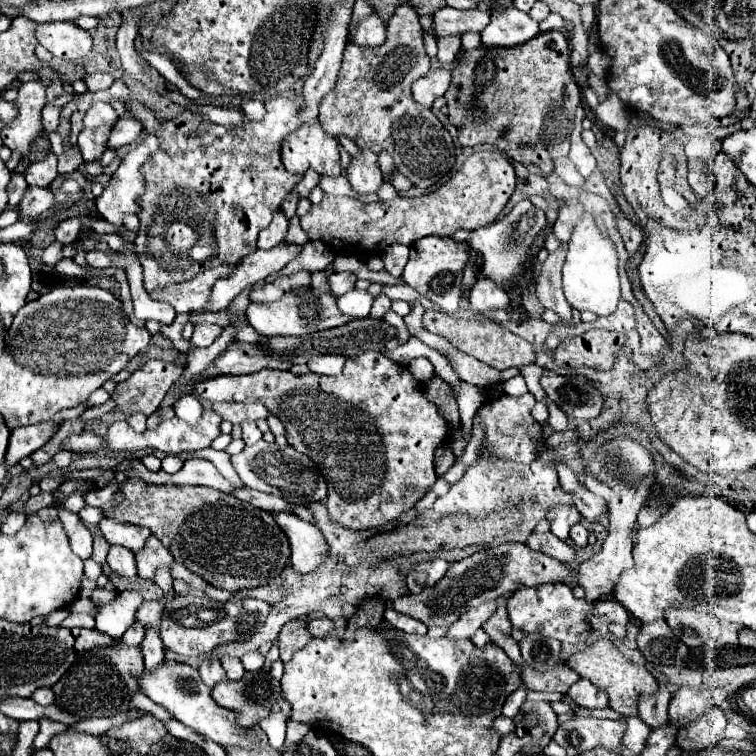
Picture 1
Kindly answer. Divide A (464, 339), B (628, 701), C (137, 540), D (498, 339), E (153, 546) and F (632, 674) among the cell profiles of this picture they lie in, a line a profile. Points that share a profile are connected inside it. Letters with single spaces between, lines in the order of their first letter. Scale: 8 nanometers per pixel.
A D
B F
C
E

